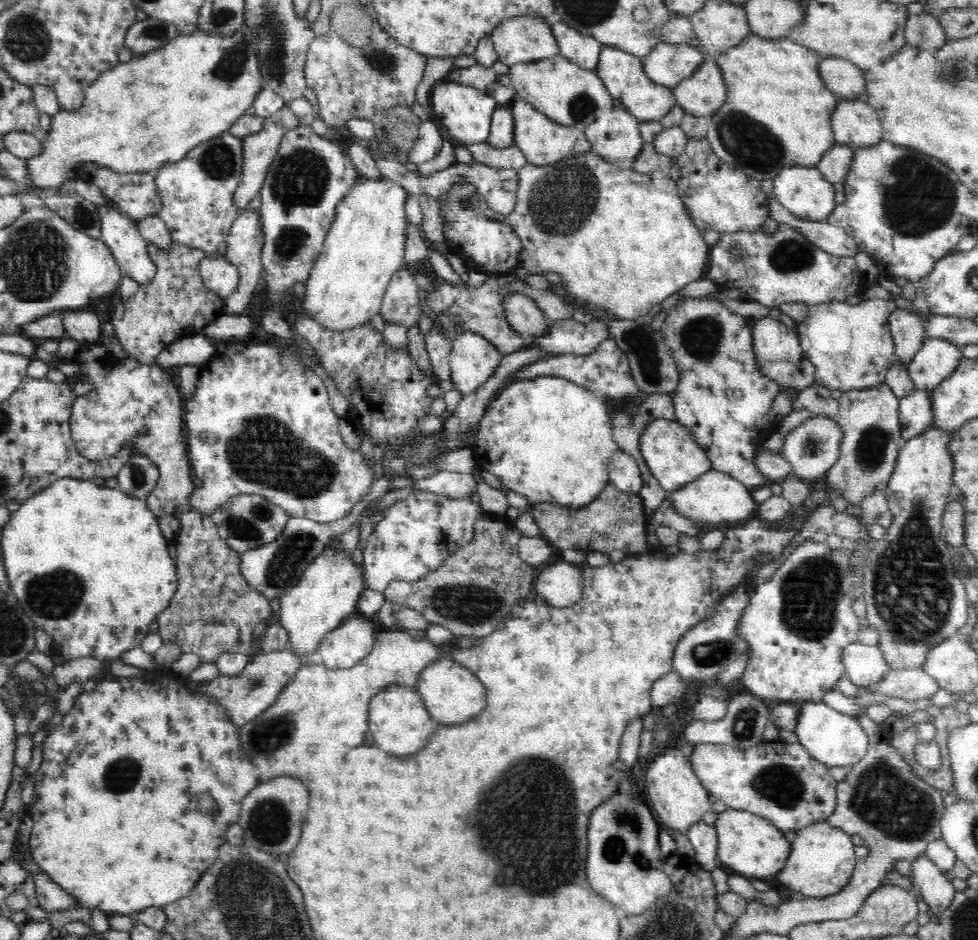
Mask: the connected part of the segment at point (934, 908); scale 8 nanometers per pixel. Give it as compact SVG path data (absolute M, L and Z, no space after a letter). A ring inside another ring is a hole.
M922 853L911 864L916 888L919 888L923 900L929 905L929 913L942 914L954 900L956 889L951 880L944 875L926 853Z

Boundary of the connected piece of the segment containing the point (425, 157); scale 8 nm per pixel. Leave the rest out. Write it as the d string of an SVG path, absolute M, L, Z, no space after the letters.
M421 121L418 124L418 137L415 144L408 152L410 163L421 165L432 160L442 148L442 134L432 121Z

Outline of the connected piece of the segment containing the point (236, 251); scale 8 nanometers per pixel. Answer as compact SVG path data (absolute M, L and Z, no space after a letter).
M247 208L241 210L241 214L233 223L225 243L227 244L226 258L238 269L240 282L233 294L224 300L223 312L231 315L242 315L242 312L248 308L252 294L254 294L254 290L256 290L256 286L258 286L260 278L262 278L260 252L262 252L265 239L259 213L248 211Z

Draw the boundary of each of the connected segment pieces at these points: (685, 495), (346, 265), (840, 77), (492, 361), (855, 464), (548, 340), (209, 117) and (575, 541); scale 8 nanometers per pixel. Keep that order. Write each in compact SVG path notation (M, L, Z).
M714 469L704 472L696 480L690 481L668 495L669 502L676 509L676 512L697 523L698 526L748 521L755 517L758 504L752 496L751 488L739 480L733 479L729 474Z
M384 178L382 181L362 180L362 182L354 182L350 185L349 192L346 196L342 197L341 202L337 205L336 212L333 213L333 224L329 229L328 235L325 237L324 246L320 250L320 256L314 261L311 268L310 276L305 280L306 291L304 299L302 300L302 309L307 312L309 316L314 317L316 321L319 321L324 328L339 329L340 332L345 329L356 328L360 324L370 324L370 320L381 311L382 300L385 294L386 288L388 288L389 280L392 275L404 266L404 254L406 243L406 226L408 226L408 218L406 209L406 203L408 200L408 193L406 193L406 187L400 184L396 184L394 181L390 181L388 178Z
M823 57L819 60L820 76L838 100L864 97L865 78L862 69L846 59Z
M466 330L466 332L453 337L452 350L450 350L449 356L451 368L449 386L459 390L463 396L476 392L476 388L480 388L494 374L502 356L503 354L499 353L491 342L488 342L477 332Z
M884 382L871 389L844 391L839 400L836 421L843 432L839 459L827 472L832 488L840 493L848 506L860 505L874 490L886 490L896 466L896 458L905 446L900 432L899 398Z
M574 318L549 322L547 335L528 340L552 356L588 356L590 352L608 338L610 328L601 320L593 319L588 324L578 323Z
M243 23L230 36L217 33L178 36L163 46L164 50L146 52L140 58L118 63L104 71L85 88L84 104L74 112L60 109L51 116L50 131L39 133L42 152L28 158L28 179L31 188L44 191L44 196L68 191L78 179L82 165L94 163L114 173L150 173L164 165L183 160L197 144L220 136L253 105L261 91L263 76L257 56L255 29Z
M612 483L606 485L596 500L583 507L565 507L550 503L532 506L532 515L540 527L541 537L556 548L577 548L610 553L622 550L626 554L646 552L646 514L639 495L622 492Z

